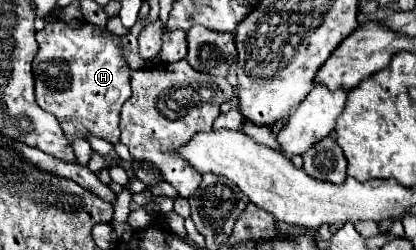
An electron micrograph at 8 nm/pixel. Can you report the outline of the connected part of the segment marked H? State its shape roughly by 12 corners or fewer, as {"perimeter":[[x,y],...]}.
{"perimeter":[[36,32],[38,106],[70,142],[116,144],[132,94],[120,36]]}

